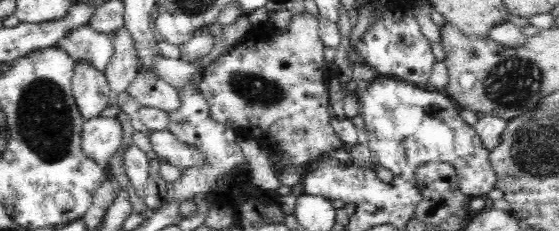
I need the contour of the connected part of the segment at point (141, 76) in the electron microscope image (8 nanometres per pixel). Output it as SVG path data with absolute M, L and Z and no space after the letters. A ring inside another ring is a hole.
M138 72L125 91L138 101L140 107L154 107L167 112L179 107L178 89L154 74Z

